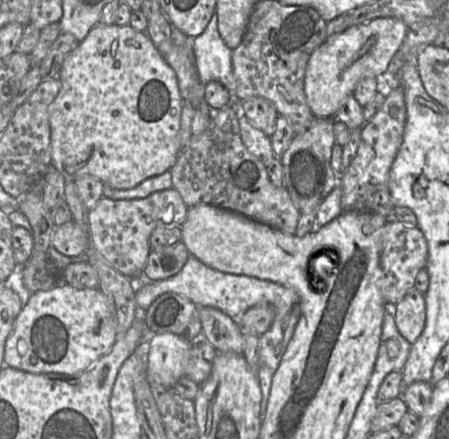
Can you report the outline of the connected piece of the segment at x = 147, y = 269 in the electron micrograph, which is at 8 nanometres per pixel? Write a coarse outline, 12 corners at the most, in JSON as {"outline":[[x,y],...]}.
{"outline":[[182,241],[151,250],[147,281],[170,278],[189,252]]}

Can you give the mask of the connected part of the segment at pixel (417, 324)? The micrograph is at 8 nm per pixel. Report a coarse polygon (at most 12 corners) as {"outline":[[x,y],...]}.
{"outline":[[412,288],[392,307],[399,333],[415,343],[425,327],[424,294]]}

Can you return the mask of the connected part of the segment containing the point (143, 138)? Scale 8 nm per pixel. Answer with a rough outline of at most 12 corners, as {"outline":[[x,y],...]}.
{"outline":[[97,24],[49,106],[51,165],[131,189],[182,98],[146,32]]}

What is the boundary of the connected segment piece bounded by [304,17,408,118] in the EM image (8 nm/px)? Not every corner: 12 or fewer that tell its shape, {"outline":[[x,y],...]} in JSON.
{"outline":[[379,17],[327,37],[305,69],[315,117],[335,118],[385,73],[407,25]]}

